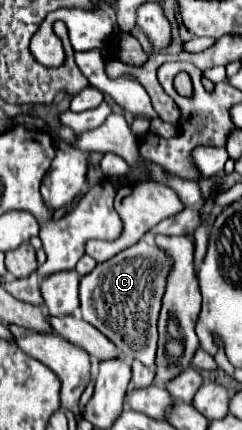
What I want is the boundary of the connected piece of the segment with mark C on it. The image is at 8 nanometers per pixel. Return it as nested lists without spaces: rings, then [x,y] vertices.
[[[141,239],[133,247],[117,253],[113,259],[97,263],[89,275],[81,277],[81,317],[113,341],[123,357],[137,359],[145,367],[153,369],[157,351],[157,315],[161,311],[167,277],[169,255],[165,255],[157,245],[149,245]]]

